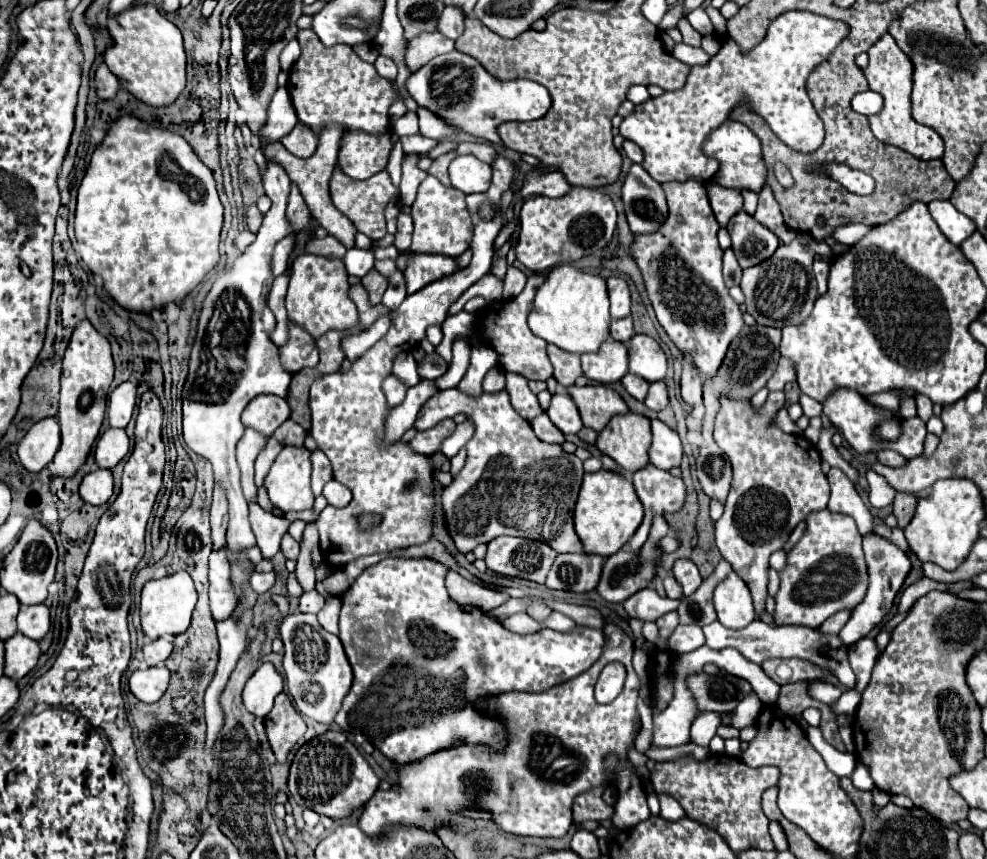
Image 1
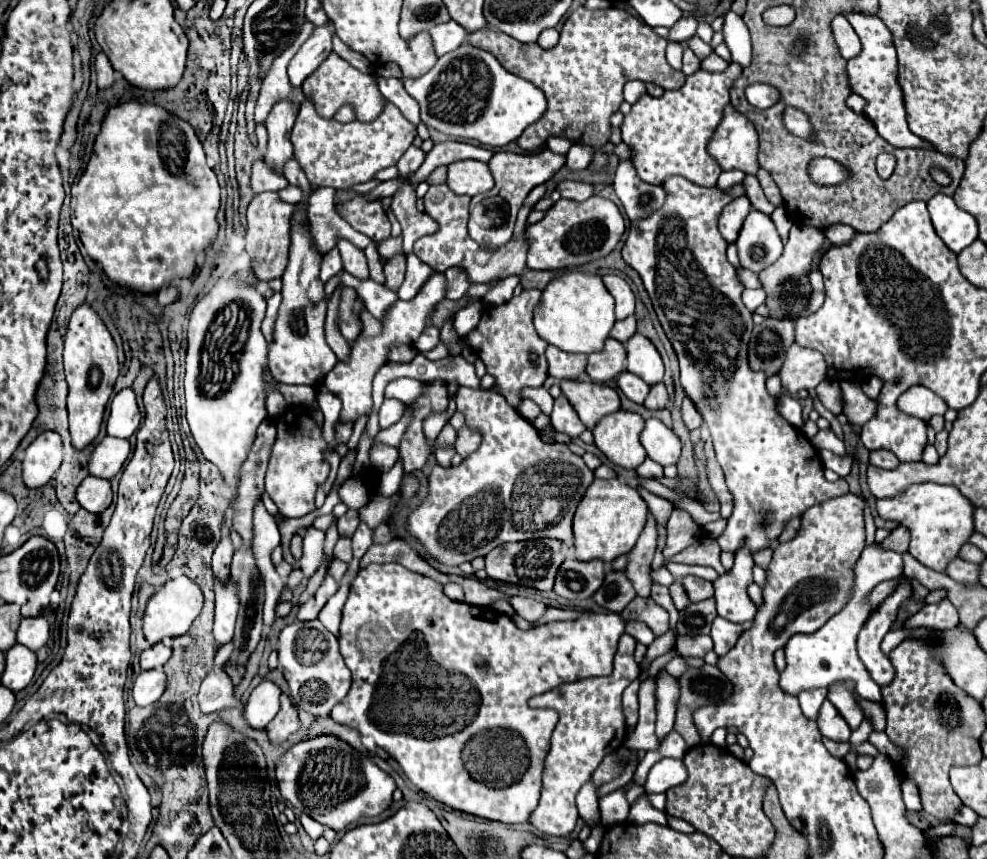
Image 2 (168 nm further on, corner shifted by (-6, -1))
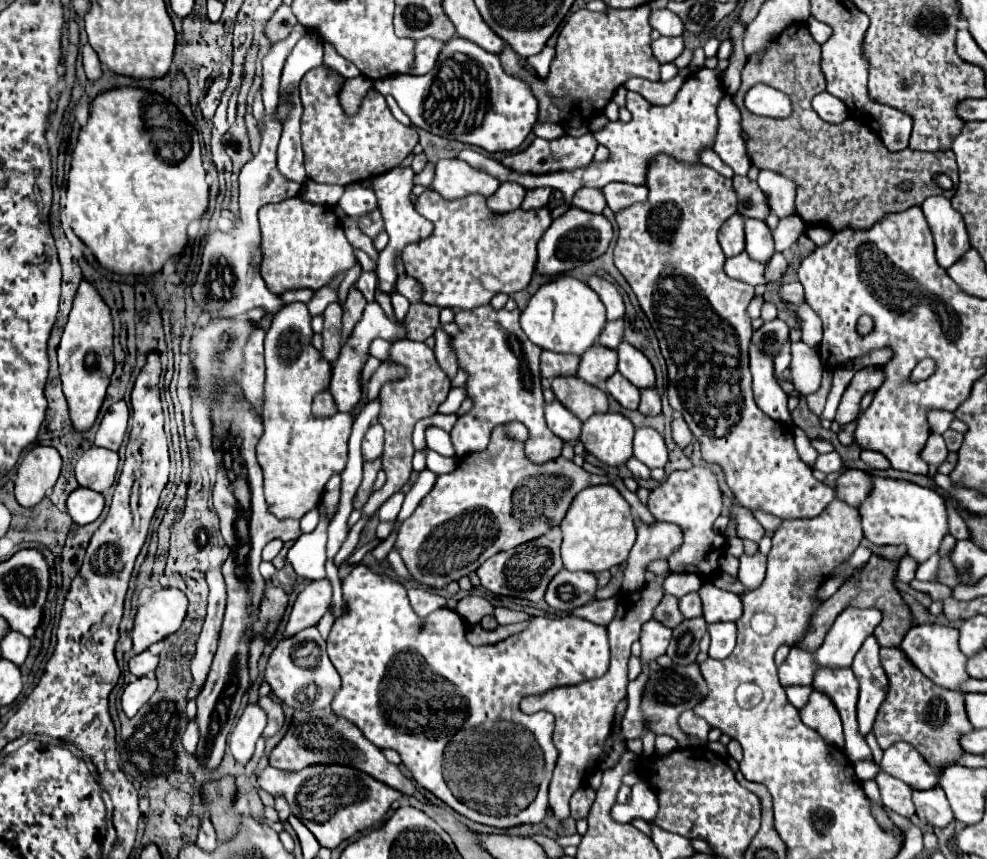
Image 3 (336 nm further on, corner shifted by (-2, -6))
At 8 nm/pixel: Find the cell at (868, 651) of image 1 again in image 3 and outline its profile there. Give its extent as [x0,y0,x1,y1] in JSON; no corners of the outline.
[900,624,970,690]

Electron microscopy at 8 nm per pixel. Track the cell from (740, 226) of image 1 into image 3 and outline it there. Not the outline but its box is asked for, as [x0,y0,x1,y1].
[746,218,774,262]

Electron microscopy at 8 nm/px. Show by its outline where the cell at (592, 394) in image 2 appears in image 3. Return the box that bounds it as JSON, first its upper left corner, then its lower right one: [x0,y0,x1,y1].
[552,376,608,422]

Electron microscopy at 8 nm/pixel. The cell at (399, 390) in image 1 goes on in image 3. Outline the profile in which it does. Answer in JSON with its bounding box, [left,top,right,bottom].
[362,424,384,462]

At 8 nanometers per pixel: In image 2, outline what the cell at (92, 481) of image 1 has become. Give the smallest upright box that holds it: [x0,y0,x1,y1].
[76,477,112,513]

